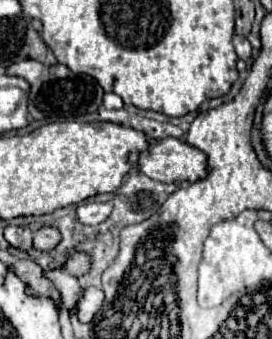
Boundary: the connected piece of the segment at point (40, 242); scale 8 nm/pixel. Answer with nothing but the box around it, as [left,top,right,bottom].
[34,226,60,252]

